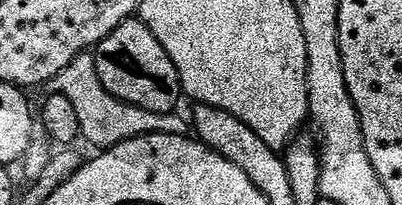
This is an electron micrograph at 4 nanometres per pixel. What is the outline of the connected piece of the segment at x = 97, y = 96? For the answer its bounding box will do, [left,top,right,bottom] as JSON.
[52,53,190,149]

